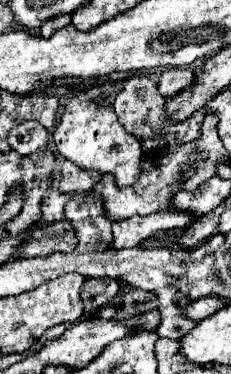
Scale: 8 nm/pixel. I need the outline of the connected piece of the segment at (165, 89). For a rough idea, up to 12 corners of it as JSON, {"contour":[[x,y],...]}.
{"contour":[[167,69],[157,87],[163,97],[175,97],[191,87],[191,69]]}

